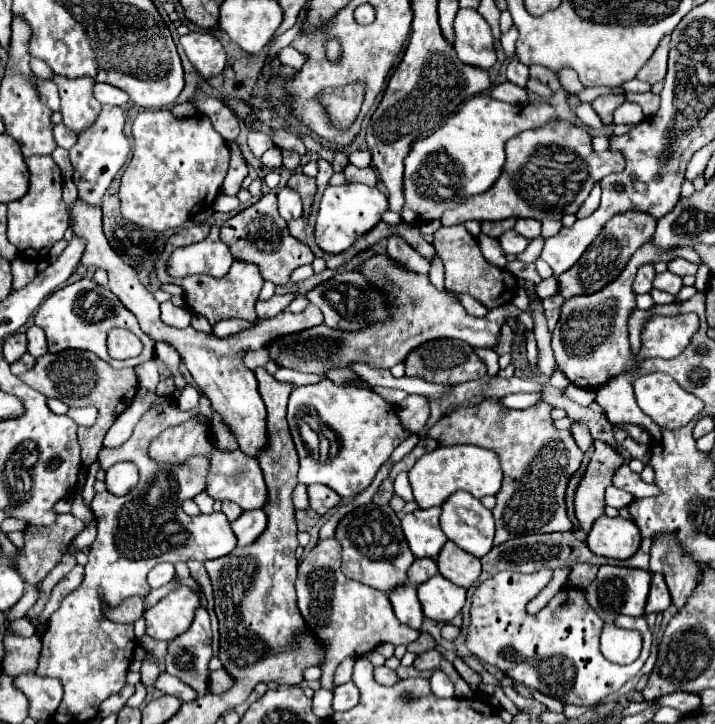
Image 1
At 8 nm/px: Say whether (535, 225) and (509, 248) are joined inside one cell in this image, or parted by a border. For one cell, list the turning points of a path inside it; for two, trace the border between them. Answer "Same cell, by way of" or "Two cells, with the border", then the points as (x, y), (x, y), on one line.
Two cells, with the border (514, 229), (519, 234), (521, 234), (521, 236), (528, 238), (530, 241)

